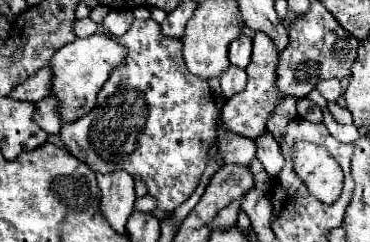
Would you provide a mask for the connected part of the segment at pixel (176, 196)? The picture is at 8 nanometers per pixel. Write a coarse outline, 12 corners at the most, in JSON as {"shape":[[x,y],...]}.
{"shape":[[151,18],[97,106],[61,126],[93,172],[173,212],[217,142],[207,80]]}

